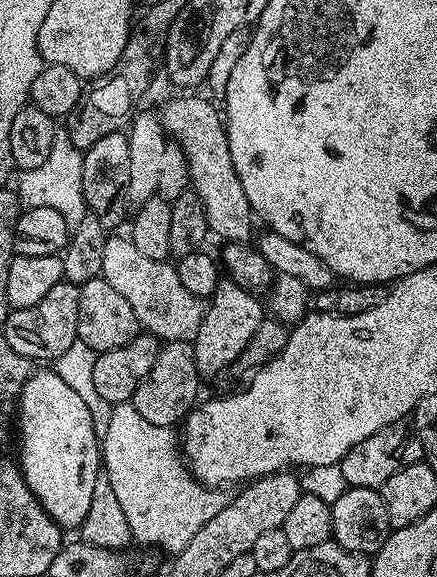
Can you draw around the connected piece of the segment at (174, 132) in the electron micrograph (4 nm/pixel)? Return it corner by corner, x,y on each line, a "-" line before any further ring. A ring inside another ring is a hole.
175,97
163,105
161,120
163,132
174,144
182,148
189,162
191,189
201,199
205,207
208,230
224,242
250,242
251,204
241,187
241,179
233,167
233,155
229,155
229,139
224,118
210,105
212,102
203,97

